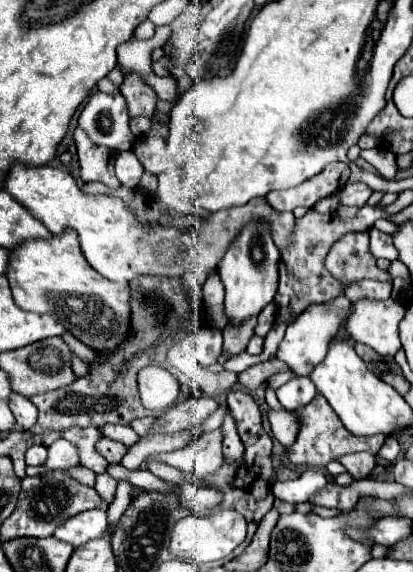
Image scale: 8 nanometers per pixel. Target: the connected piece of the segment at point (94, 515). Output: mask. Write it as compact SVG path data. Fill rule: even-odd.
M92 509L78 513L76 517L70 517L70 521L66 521L64 525L60 525L60 529L56 529L54 537L70 543L72 547L80 547L92 539L102 537L106 529L108 529L106 511Z

